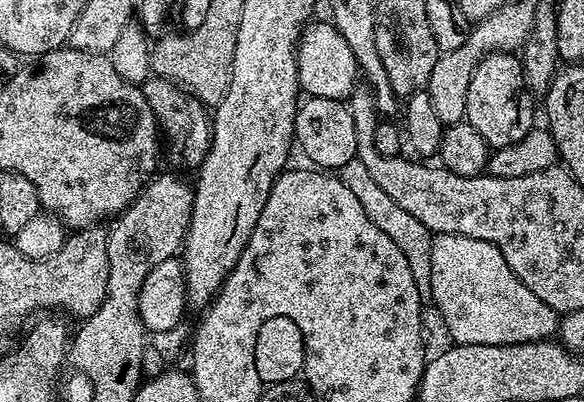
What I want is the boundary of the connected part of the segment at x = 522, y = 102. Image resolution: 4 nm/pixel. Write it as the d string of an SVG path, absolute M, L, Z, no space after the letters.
M490 52L479 60L479 65L473 70L469 78L469 94L467 95L466 123L481 134L481 138L487 143L488 149L494 150L513 146L513 142L521 142L525 134L529 134L536 127L535 100L530 88L528 88L523 77L523 65L518 55L509 52Z

